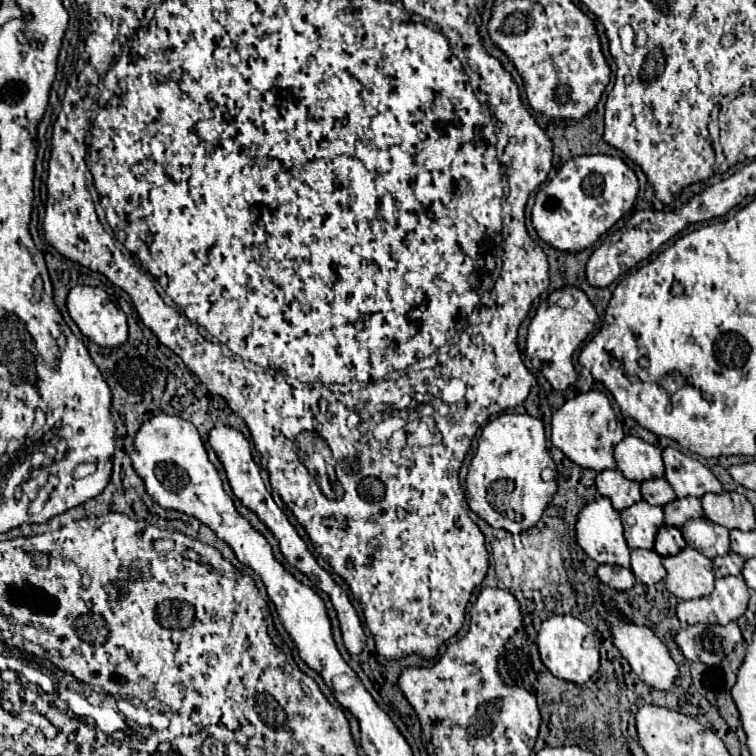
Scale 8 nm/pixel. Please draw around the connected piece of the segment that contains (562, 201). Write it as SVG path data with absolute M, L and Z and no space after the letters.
M579 156L569 160L555 178L535 196L531 224L537 236L561 252L581 252L593 246L619 218L623 218L637 198L639 182L635 172L615 156Z

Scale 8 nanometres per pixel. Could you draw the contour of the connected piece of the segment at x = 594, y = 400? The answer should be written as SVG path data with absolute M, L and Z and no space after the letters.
M585 392L571 400L567 400L555 414L553 414L553 434L551 442L559 448L571 462L579 464L581 468L589 468L595 472L615 470L613 448L623 440L623 428L617 420L611 402L603 392Z

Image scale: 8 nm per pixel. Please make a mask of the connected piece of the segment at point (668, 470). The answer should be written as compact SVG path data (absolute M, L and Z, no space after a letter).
M665 448L663 462L665 462L665 478L675 490L677 498L685 496L701 498L707 492L723 494L721 482L697 458L687 456L675 448Z

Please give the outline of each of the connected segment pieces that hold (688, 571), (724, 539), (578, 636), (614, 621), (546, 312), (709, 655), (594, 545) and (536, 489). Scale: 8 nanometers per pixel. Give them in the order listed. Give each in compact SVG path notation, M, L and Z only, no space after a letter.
M687 546L683 552L663 558L663 566L667 570L665 586L679 600L695 600L713 592L713 562L695 548Z
M715 524L715 530L717 530L717 542L715 542L713 550L717 556L725 556L729 552L729 530L723 526L717 526L717 524Z
M553 616L541 624L537 638L539 654L549 672L561 680L585 684L599 670L599 638L581 620L573 616Z
M611 610L607 616L607 624L611 626L611 636L613 636L613 644L621 650L621 654L625 656L625 660L629 662L629 666L633 668L633 672L649 686L653 686L655 690L671 690L675 680L679 678L679 666L673 662L673 658L669 656L669 650L665 648L665 644L649 630L643 626L635 626L635 624L627 624L621 620L617 610Z
M561 288L549 294L547 302L543 302L529 324L527 336L527 358L531 360L533 368L539 370L547 382L555 390L567 390L577 380L577 372L573 366L573 354L583 344L583 340L593 332L597 324L597 312L583 290L579 288Z
M731 622L729 626L719 624L695 624L687 626L675 636L677 646L689 662L719 664L729 650L741 640L739 626Z
M595 498L589 502L581 512L577 520L577 542L585 550L589 558L593 558L599 564L617 564L623 568L629 568L629 546L625 540L625 530L619 518L619 512L611 506L607 498Z
M501 414L491 420L479 438L466 477L469 508L493 528L519 534L535 526L557 492L557 482L543 482L541 470L555 466L547 450L543 422L529 414Z

